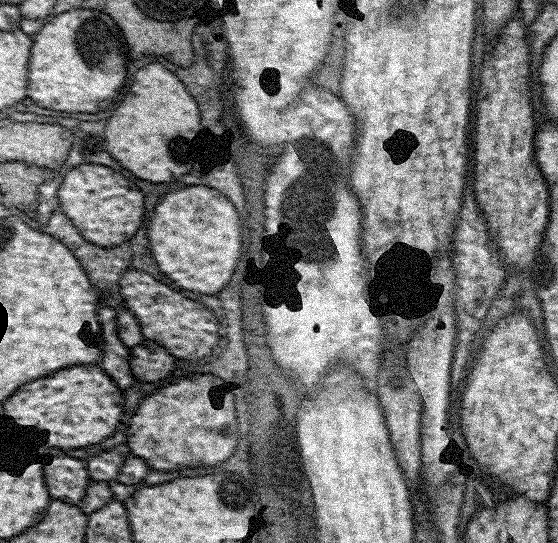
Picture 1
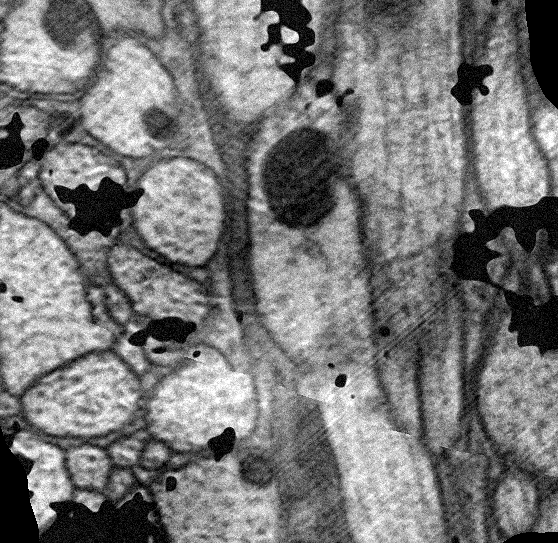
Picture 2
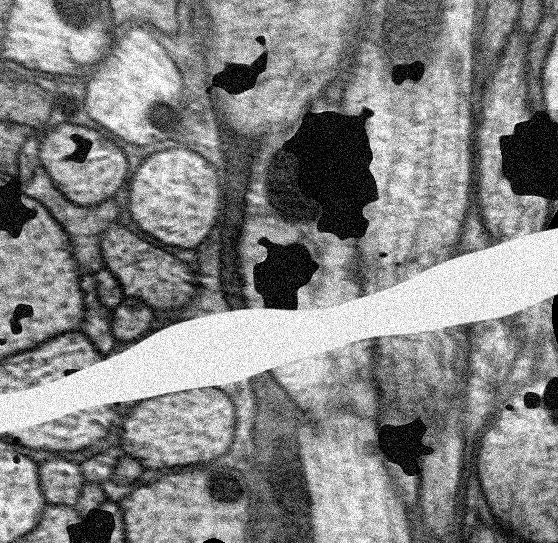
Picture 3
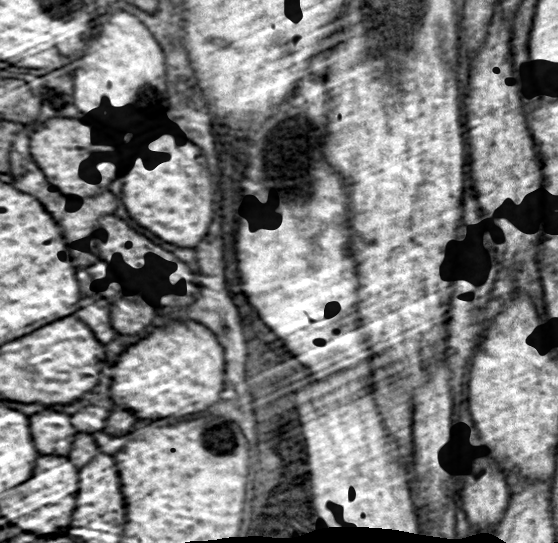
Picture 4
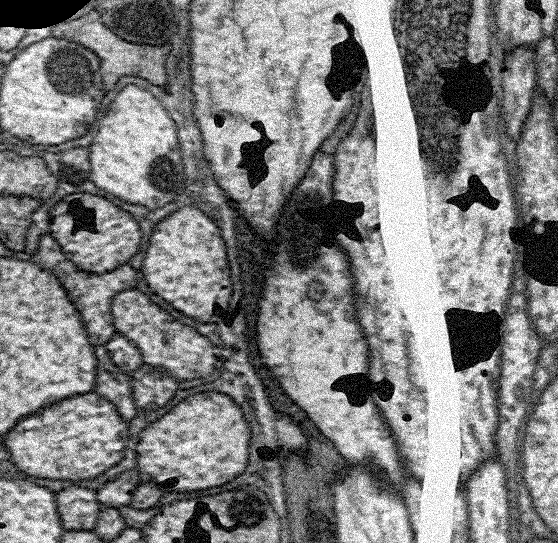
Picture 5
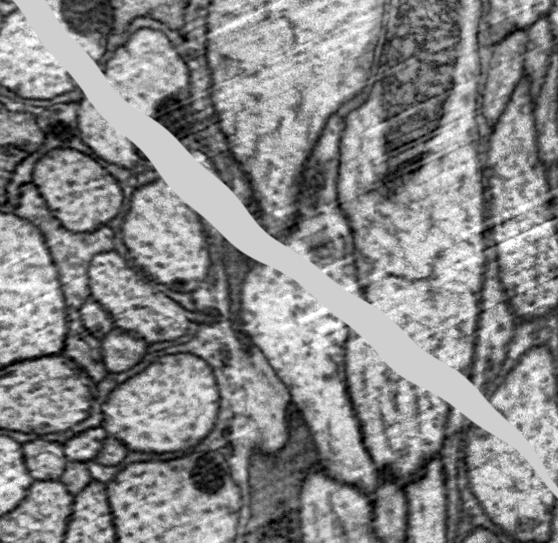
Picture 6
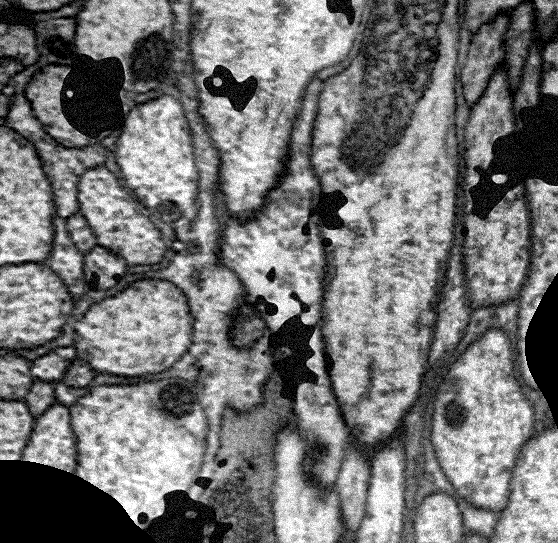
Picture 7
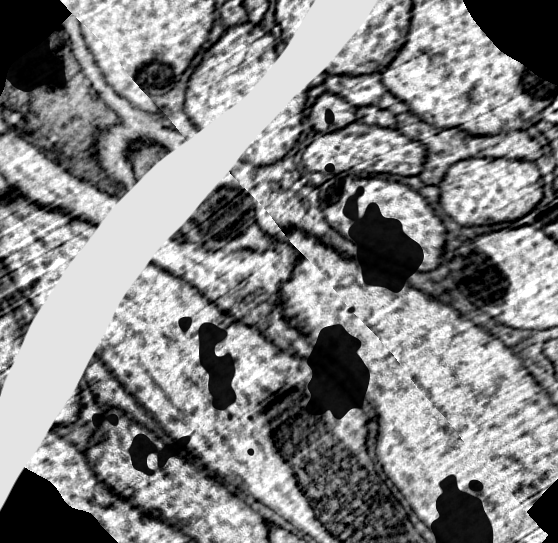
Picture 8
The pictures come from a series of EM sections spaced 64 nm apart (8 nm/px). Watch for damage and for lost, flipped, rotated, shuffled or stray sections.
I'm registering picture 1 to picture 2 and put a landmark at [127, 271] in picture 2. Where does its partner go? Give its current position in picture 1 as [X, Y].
[138, 294]

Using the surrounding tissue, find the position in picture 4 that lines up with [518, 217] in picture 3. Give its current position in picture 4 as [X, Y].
[513, 190]

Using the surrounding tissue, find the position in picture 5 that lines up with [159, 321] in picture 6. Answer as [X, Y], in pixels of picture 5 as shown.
[184, 356]

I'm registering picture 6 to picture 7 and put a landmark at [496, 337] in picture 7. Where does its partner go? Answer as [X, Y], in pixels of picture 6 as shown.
[539, 362]

